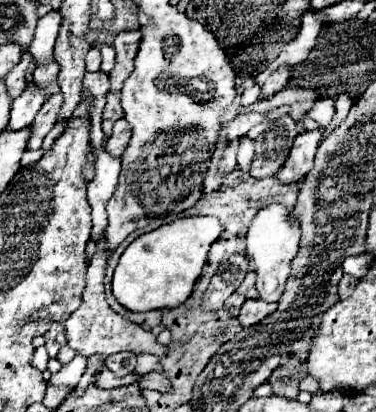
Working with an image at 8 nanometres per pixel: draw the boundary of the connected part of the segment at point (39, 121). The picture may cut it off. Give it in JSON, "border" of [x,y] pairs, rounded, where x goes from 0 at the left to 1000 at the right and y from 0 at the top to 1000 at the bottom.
{"border":[[[152,221],[146,231],[136,231],[136,235],[114,250],[114,260],[104,265],[104,274],[98,274],[93,294],[88,294],[88,328],[82,328],[77,347],[72,347],[72,362],[104,362],[104,357],[109,357],[114,333],[120,333],[120,328],[136,318],[136,308],[146,303],[152,269],[157,269],[162,250],[168,250],[168,226],[162,226],[162,221]]]}

